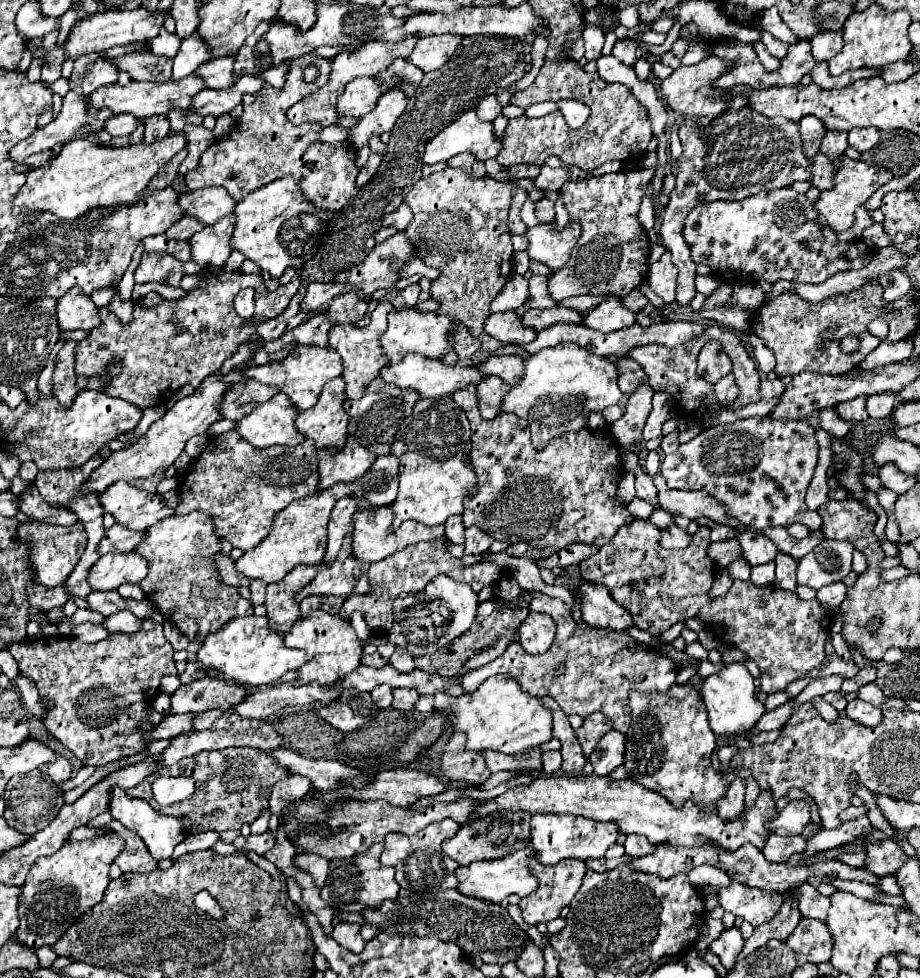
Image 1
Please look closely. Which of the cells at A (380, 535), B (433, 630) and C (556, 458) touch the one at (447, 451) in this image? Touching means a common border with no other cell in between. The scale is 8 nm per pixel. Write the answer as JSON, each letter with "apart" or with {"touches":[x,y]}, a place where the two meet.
{"A":{"touches":[409,520]},"B":"apart","C":{"touches":[468,452]}}

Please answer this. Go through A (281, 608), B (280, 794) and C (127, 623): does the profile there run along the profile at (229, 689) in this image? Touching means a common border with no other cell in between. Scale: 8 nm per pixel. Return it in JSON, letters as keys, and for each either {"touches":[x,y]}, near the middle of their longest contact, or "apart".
{"A":"apart","B":"apart","C":"apart"}

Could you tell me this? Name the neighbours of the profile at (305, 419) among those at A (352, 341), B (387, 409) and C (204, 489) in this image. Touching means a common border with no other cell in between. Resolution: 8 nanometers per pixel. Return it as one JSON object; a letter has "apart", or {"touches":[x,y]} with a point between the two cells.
{"A":{"touches":[344,387]},"B":{"touches":[347,415]},"C":{"touches":[314,443]}}

